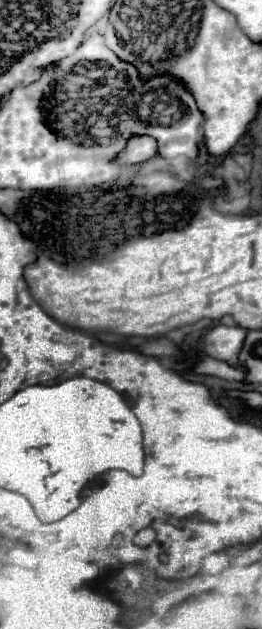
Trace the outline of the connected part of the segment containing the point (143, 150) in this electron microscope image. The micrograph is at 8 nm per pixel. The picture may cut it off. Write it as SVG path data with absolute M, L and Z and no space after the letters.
M133 135L125 149L113 159L117 165L139 165L149 163L159 157L159 143L151 135Z

